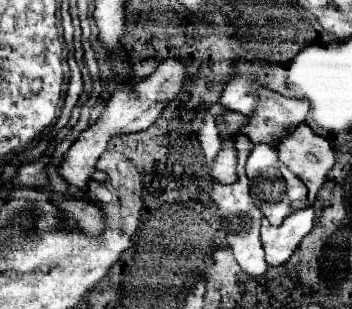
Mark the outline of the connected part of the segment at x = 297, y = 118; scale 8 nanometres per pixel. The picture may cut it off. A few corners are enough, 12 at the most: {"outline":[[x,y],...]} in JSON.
{"outline":[[266,87],[240,129],[274,147],[306,121],[310,103]]}

